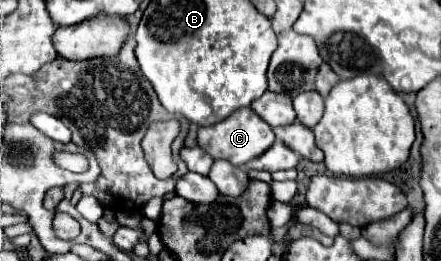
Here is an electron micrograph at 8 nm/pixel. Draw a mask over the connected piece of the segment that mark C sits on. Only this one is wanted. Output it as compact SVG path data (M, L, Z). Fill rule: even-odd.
M240 108L226 120L198 128L198 144L214 158L214 160L228 160L232 166L246 166L252 158L258 158L262 152L268 150L274 142L272 128L256 114L252 108Z

